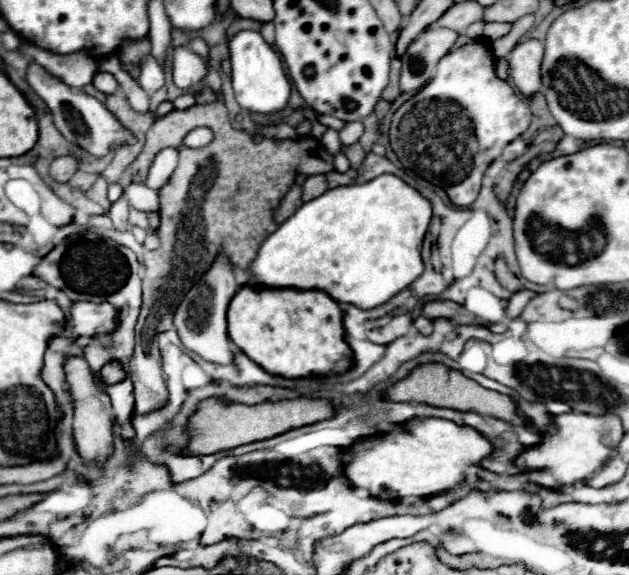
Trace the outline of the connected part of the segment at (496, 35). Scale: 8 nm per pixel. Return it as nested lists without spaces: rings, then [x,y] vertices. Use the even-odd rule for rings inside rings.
[[[485,22],[485,30],[483,30],[483,38],[487,40],[499,40],[501,36],[505,36],[511,30],[511,24],[501,24],[501,22]]]

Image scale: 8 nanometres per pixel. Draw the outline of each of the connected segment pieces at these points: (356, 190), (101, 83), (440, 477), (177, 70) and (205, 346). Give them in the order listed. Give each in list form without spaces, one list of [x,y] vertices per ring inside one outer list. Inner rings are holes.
[[[381,174],[365,184],[339,186],[305,202],[293,216],[289,216],[261,244],[255,260],[249,264],[249,274],[253,284],[263,288],[323,290],[335,302],[371,310],[379,304],[385,304],[421,276],[421,244],[429,220],[431,202],[393,174]]]
[[[97,72],[95,80],[93,80],[93,86],[103,94],[115,94],[119,90],[117,80],[111,74],[105,74],[105,72]]]
[[[413,418],[403,424],[401,430],[389,432],[381,438],[377,438],[375,446],[367,446],[363,442],[355,442],[349,448],[349,462],[345,468],[347,478],[355,488],[365,488],[371,492],[375,498],[407,498],[407,496],[431,496],[431,494],[441,494],[447,490],[453,490],[467,478],[467,470],[471,466],[479,466],[485,458],[491,456],[491,446],[489,440],[475,428],[471,426],[459,426],[449,420],[439,420],[439,418]]]
[[[187,46],[175,48],[175,54],[173,54],[173,80],[179,88],[189,90],[191,86],[205,80],[207,74],[209,74],[209,66],[205,64],[205,60],[201,60]]]
[[[221,254],[217,256],[215,264],[209,268],[209,272],[195,284],[195,288],[191,288],[191,292],[187,292],[187,296],[183,298],[183,302],[179,304],[177,312],[175,312],[175,330],[183,342],[183,346],[195,354],[199,354],[203,360],[207,362],[215,362],[215,364],[233,364],[233,342],[227,334],[227,308],[229,302],[233,300],[237,292],[237,284],[231,272],[231,264],[229,260]]]

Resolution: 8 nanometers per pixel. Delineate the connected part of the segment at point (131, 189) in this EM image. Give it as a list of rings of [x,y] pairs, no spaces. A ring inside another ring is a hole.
[[[129,184],[125,188],[125,198],[129,206],[141,210],[141,212],[153,212],[159,208],[159,196],[155,190],[147,188],[145,184]]]

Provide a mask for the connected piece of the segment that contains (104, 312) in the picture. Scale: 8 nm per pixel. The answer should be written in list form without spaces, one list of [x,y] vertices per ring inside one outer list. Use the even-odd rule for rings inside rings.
[[[75,302],[69,308],[67,332],[73,336],[99,336],[117,328],[117,308],[109,302]]]

